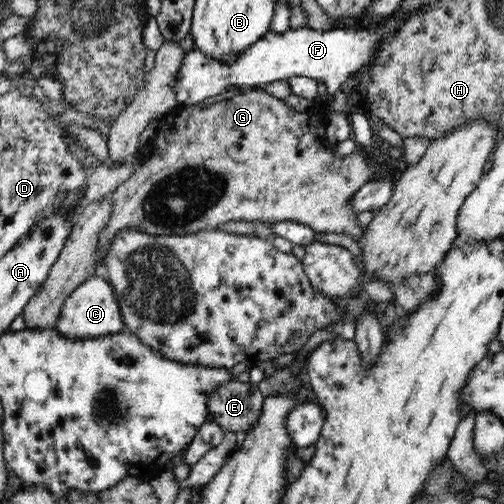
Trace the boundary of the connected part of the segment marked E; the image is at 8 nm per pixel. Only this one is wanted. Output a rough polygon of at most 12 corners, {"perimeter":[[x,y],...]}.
{"perimeter":[[250,381],[218,383],[205,420],[241,435],[263,396]]}

